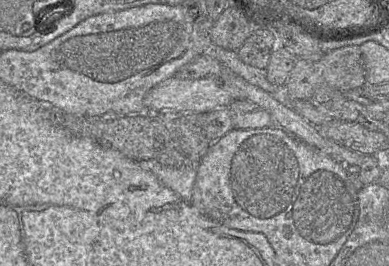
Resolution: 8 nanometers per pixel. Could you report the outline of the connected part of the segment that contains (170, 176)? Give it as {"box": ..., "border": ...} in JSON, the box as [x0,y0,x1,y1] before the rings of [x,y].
{"box":[144,159,199,202],"border":[[[152,159],[145,162],[144,165],[163,185],[178,194],[185,202],[192,202],[199,164],[174,168],[161,164],[157,159]]]}

